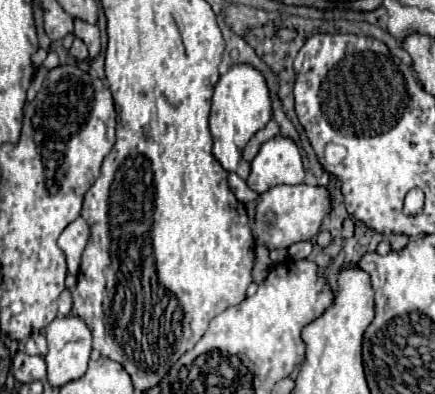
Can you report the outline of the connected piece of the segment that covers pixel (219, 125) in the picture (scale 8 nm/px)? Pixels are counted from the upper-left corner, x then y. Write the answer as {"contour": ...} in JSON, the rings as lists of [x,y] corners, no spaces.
{"contour":[[[237,63],[231,65],[225,75],[215,85],[215,93],[211,97],[211,113],[209,113],[209,131],[213,137],[213,155],[215,159],[229,171],[247,179],[249,163],[243,161],[243,147],[247,141],[267,125],[273,115],[271,93],[265,77],[253,65]]]}

